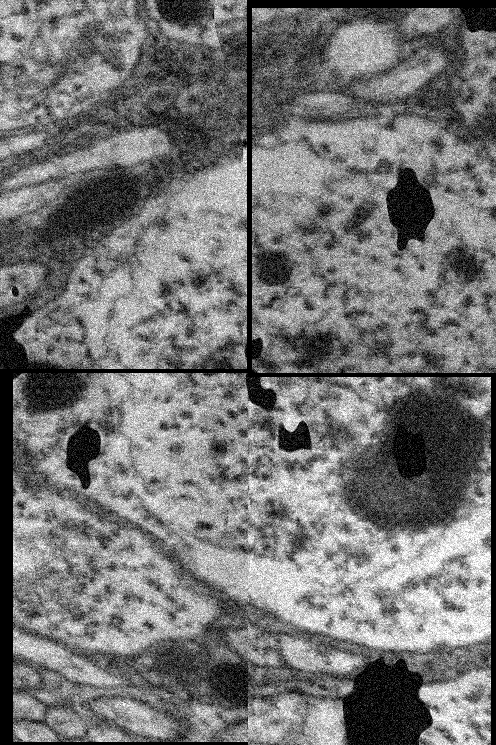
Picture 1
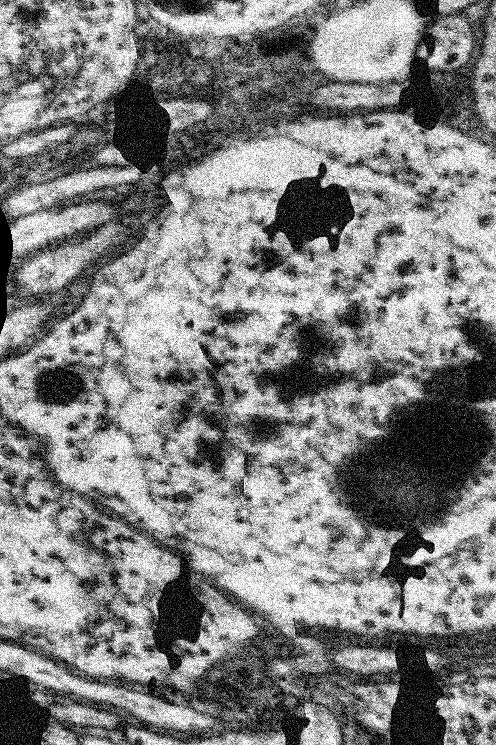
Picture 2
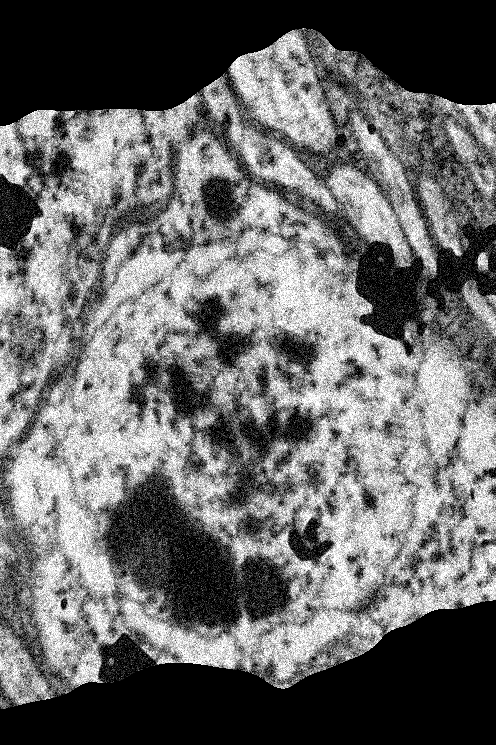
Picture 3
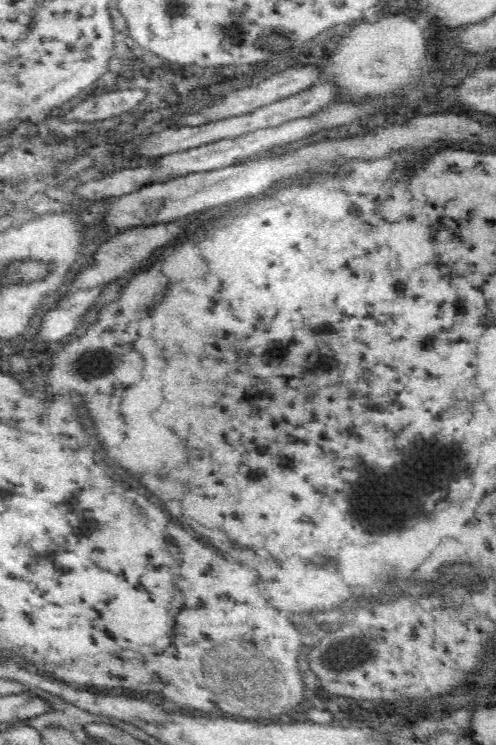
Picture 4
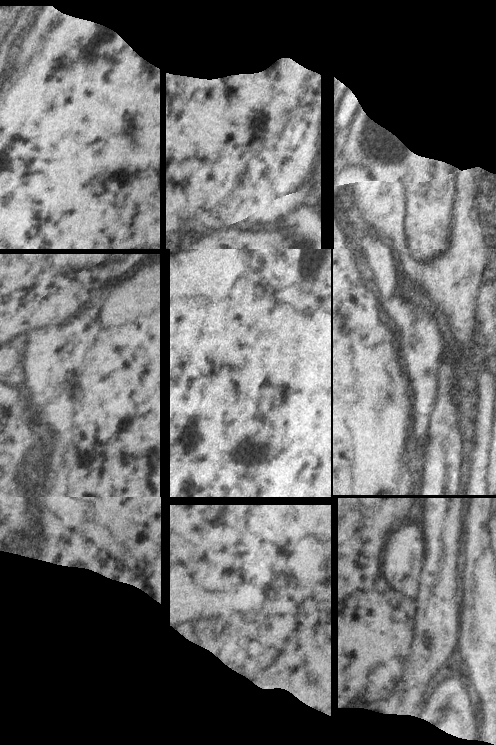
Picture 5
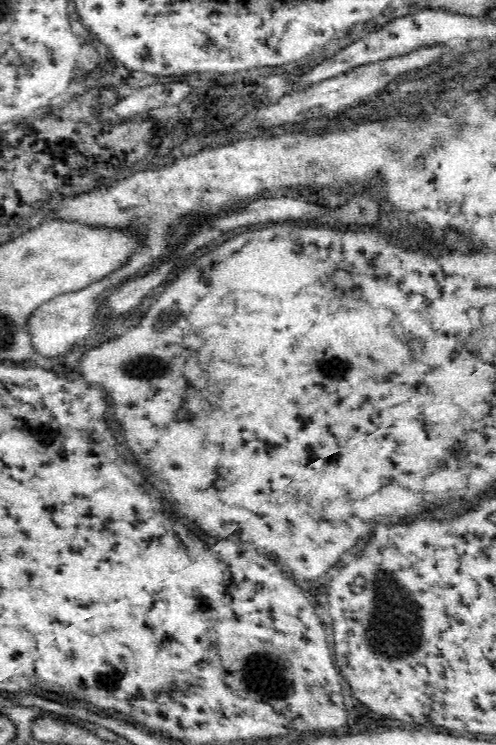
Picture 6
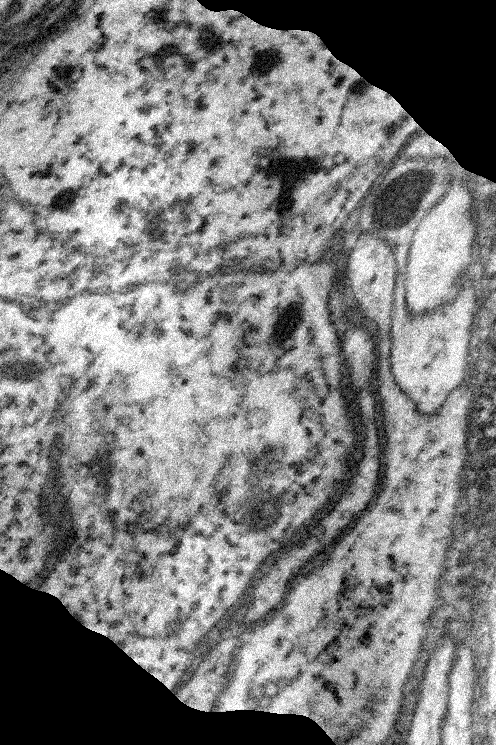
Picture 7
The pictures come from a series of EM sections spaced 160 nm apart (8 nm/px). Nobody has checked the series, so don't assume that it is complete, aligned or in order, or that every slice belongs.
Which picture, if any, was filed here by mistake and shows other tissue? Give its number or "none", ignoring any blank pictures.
none

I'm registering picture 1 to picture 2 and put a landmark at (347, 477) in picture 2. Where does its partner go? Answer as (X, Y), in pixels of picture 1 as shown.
(344, 481)

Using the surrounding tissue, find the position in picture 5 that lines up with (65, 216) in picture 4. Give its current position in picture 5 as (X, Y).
(468, 248)

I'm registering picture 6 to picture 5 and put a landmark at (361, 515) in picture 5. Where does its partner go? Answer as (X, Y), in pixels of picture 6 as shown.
(347, 243)

